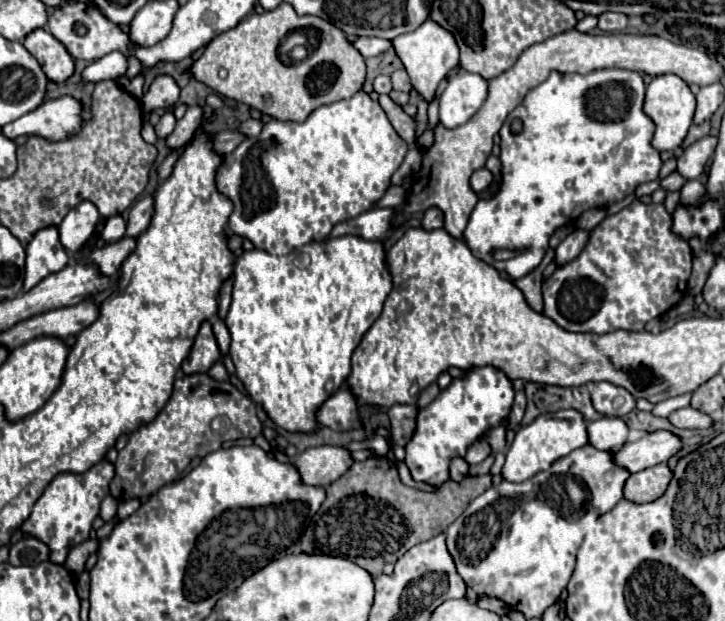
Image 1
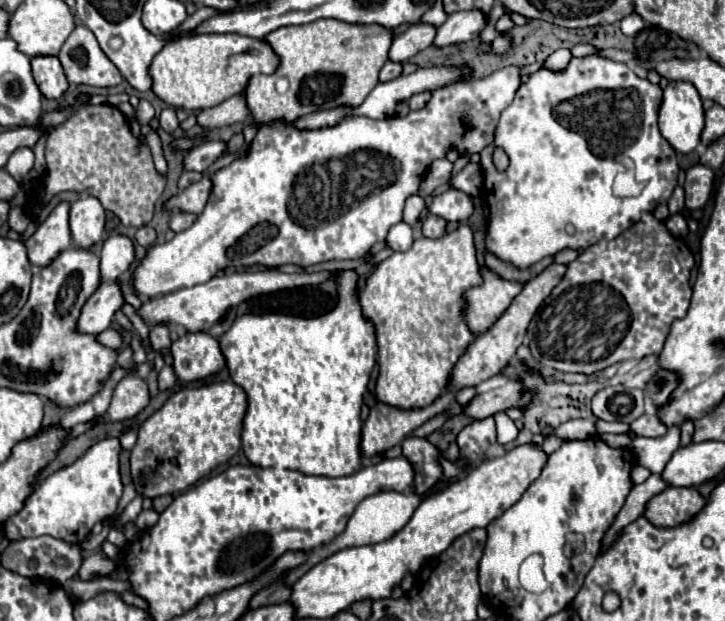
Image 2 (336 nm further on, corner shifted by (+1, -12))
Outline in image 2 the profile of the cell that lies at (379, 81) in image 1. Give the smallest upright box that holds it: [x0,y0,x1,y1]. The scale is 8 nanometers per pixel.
[380,60,402,82]

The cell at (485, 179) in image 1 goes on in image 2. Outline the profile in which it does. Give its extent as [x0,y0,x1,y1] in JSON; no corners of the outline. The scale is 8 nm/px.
[432,190,474,222]

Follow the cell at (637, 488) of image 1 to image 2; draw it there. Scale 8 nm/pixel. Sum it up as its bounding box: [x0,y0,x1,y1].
[644,486,706,528]

